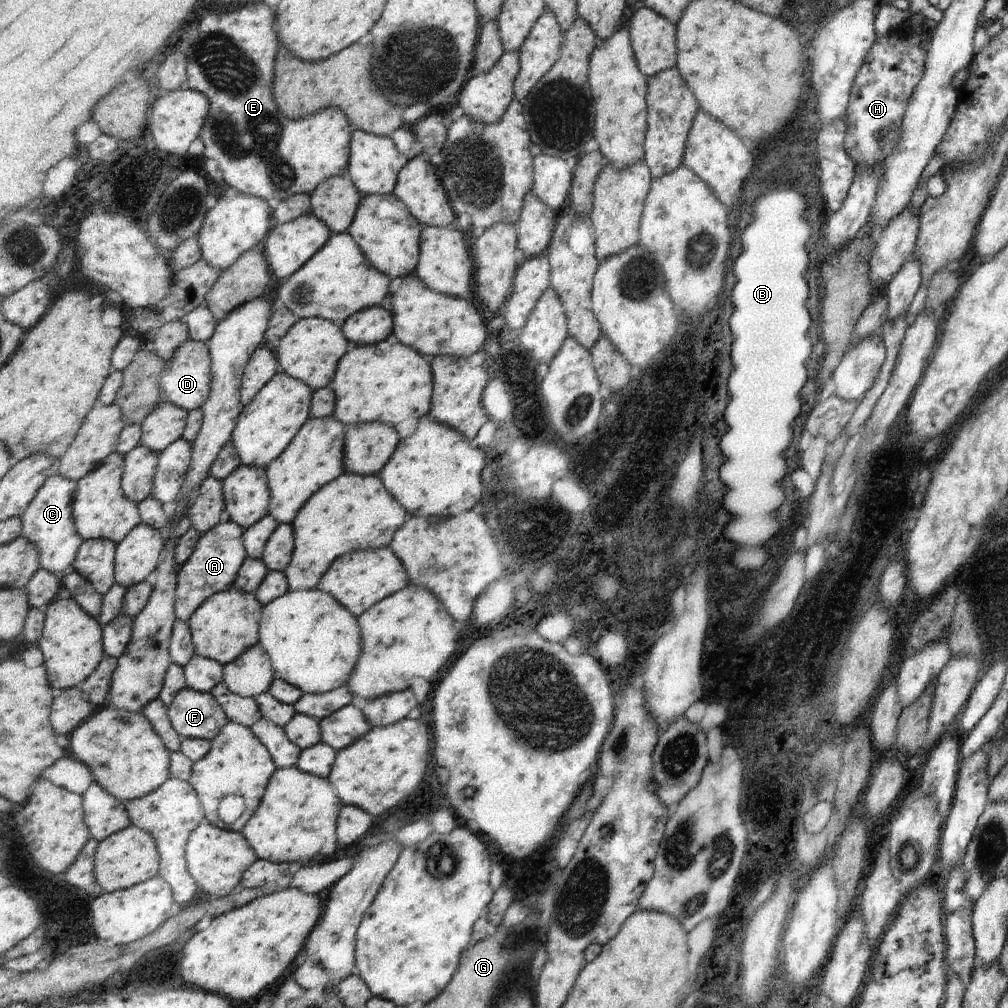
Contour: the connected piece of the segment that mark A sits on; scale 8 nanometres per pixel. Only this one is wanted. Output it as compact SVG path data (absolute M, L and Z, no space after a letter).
M223 520L218 527L203 534L195 553L189 562L182 566L177 588L176 616L189 623L189 620L198 612L211 596L230 588L238 580L245 560L248 558L245 546L246 529L235 522Z

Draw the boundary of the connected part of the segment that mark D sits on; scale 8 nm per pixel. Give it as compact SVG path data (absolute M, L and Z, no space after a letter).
M188 339L175 352L172 360L167 361L166 371L161 377L165 399L188 412L186 432L183 439L191 443L197 440L203 427L202 407L207 403L212 390L212 359L210 346L207 343Z

